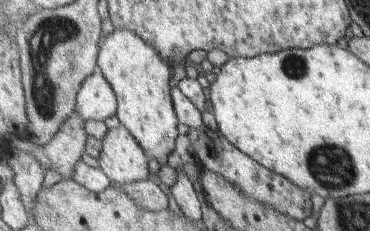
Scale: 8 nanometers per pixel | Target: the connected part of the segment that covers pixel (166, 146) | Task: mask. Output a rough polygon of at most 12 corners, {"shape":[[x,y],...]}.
{"shape":[[130,28],[106,33],[98,65],[117,118],[168,164],[180,134],[172,72]]}

